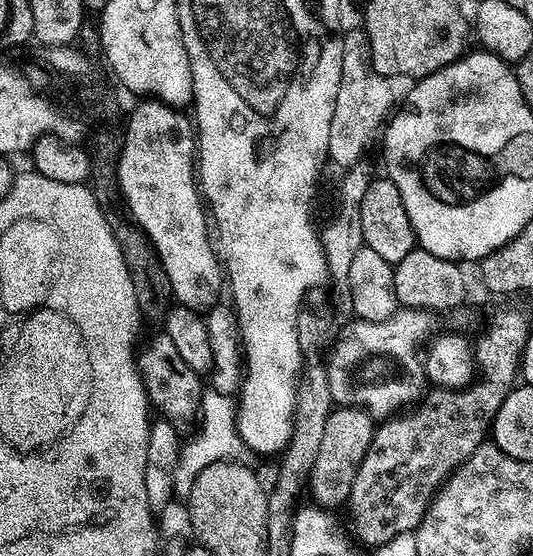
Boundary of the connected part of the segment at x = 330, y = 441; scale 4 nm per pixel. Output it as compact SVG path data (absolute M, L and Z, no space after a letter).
M339 405L325 421L320 451L317 452L313 464L315 476L311 479L315 486L316 504L346 504L351 498L351 486L357 477L357 469L361 469L361 461L365 461L365 453L369 453L369 445L373 441L377 426L376 420L371 420L370 413L362 409L367 410L359 405Z

